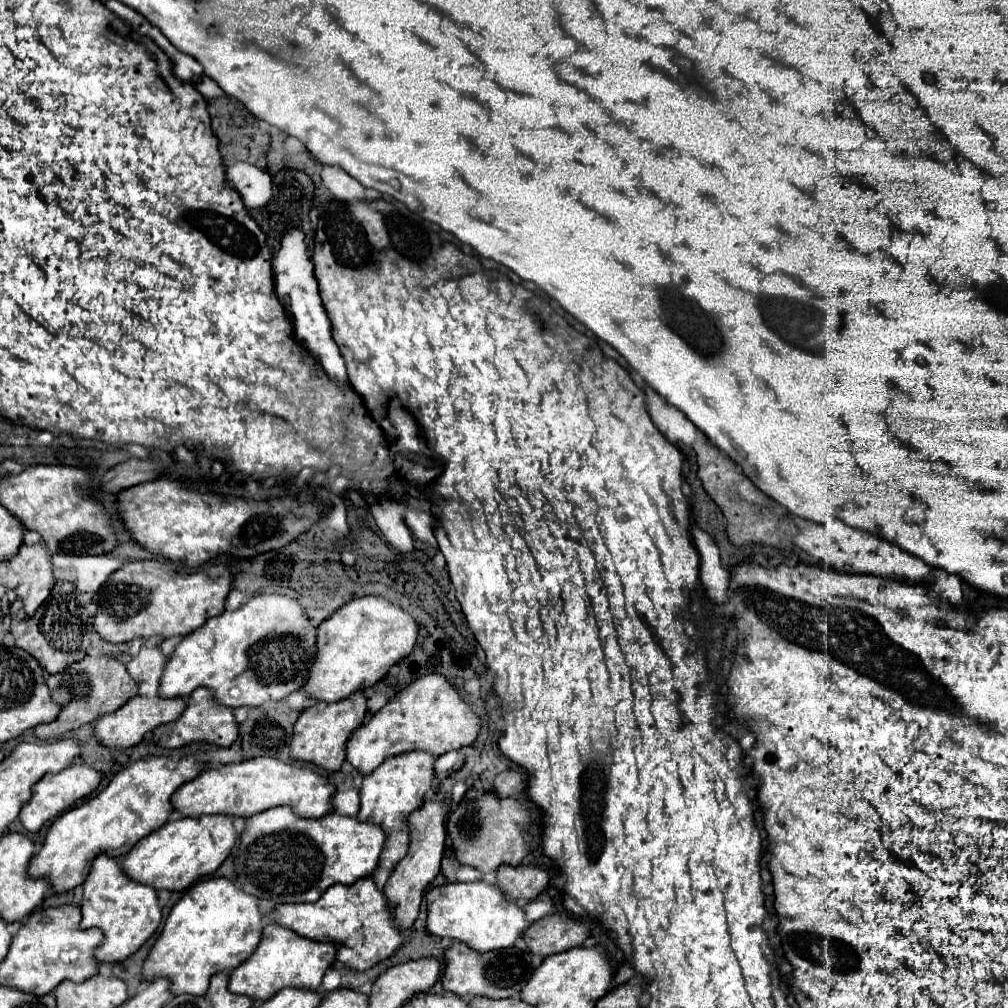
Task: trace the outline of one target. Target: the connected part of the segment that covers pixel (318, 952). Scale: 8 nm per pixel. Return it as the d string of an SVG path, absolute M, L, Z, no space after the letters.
M270 923L264 927L262 941L258 949L252 953L250 959L246 959L240 967L236 967L230 973L230 991L242 993L252 999L270 999L284 987L306 987L306 989L318 989L322 985L324 973L330 969L330 965L336 961L336 943L320 943L306 937L300 937L298 933L278 925Z

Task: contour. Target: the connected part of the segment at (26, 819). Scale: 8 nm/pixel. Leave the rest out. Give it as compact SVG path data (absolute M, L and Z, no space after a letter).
M74 763L66 769L62 769L60 773L48 773L44 775L32 789L32 799L22 807L20 811L20 821L22 825L28 829L28 831L38 831L46 821L52 821L56 819L58 815L62 815L64 811L68 811L78 799L84 799L88 797L102 781L102 775L88 767L86 763Z

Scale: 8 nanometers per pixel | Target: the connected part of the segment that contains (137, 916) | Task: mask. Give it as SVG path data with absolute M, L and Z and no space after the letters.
M98 855L92 863L90 875L84 881L84 899L80 903L82 909L82 927L98 927L104 933L104 941L100 949L96 949L96 959L100 963L124 961L132 953L136 953L158 929L162 911L158 905L158 895L150 885L140 885L130 879L118 857Z

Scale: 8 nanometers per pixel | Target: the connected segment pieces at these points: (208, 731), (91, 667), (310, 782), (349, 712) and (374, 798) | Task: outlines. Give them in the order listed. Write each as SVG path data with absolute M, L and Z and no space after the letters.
M200 687L186 701L188 701L188 707L180 715L180 719L176 719L172 723L164 723L164 725L160 725L152 731L154 743L158 743L160 747L176 749L176 747L182 747L182 745L188 745L188 743L194 743L194 741L206 741L206 743L216 743L216 745L224 745L224 747L228 747L236 741L238 725L236 725L234 713L232 713L230 707L216 703L214 693L210 689Z
M88 655L82 661L70 665L66 671L50 675L46 681L48 681L52 699L64 707L62 707L62 713L58 715L58 719L54 719L52 723L34 727L34 733L38 739L58 739L60 735L64 735L72 729L78 729L80 725L90 723L104 713L116 711L128 699L138 695L136 681L126 671L126 665L120 663L118 659L106 657L106 655L102 655L102 657Z
M256 757L240 763L228 763L222 767L208 767L196 779L184 783L174 795L172 805L186 817L198 817L208 813L228 813L250 817L260 811L288 805L302 817L324 817L332 813L332 797L336 793L336 785L316 773L310 767L298 763L284 763L276 757Z
M356 691L342 701L316 701L312 707L304 709L294 725L294 737L290 743L290 755L298 761L316 763L328 771L338 771L346 761L346 743L354 729L358 729L366 719L368 707L366 697Z
M408 751L396 757L388 757L372 773L368 773L360 787L360 821L372 821L386 831L386 847L380 857L380 867L392 871L396 863L406 855L410 843L408 815L418 809L424 801L426 791L432 789L434 781L434 761L436 757L428 751Z

